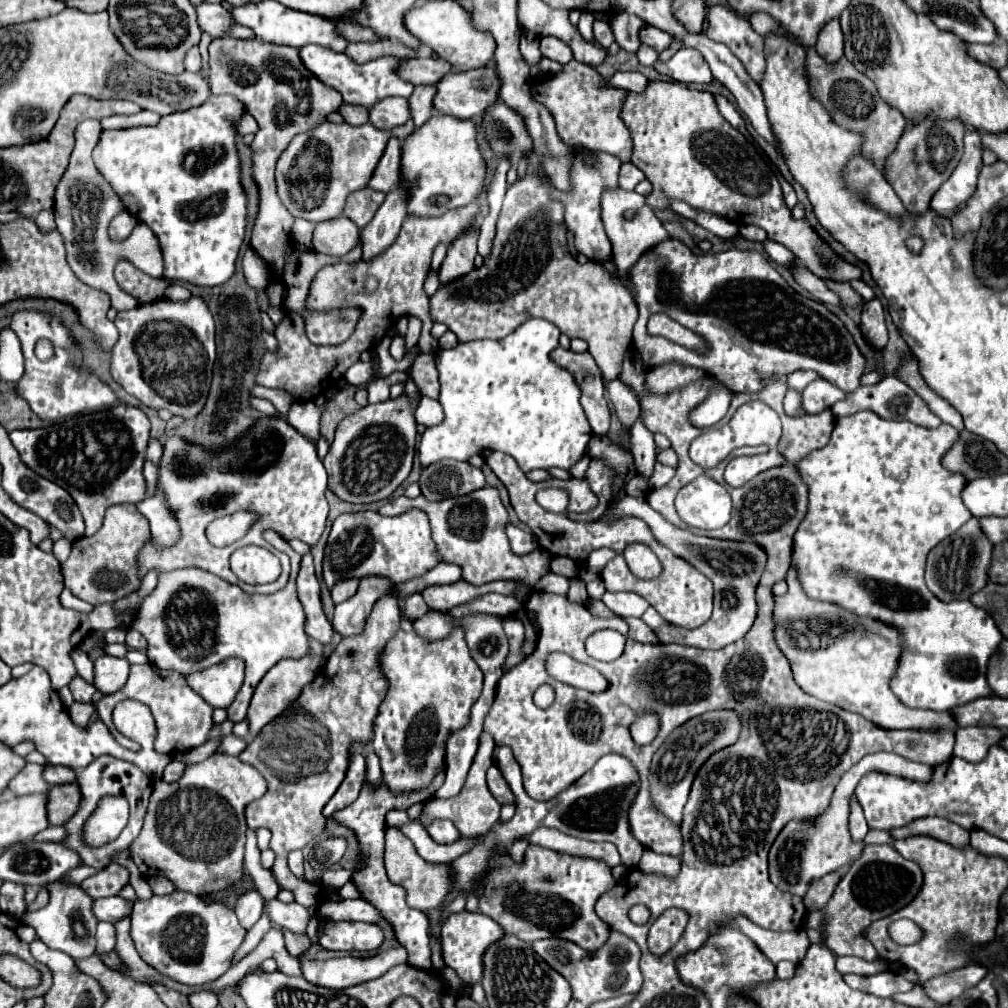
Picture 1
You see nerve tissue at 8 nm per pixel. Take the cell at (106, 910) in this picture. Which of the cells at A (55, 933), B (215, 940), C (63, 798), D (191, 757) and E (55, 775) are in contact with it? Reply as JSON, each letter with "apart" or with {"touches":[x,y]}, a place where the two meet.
{"A":{"touches":[94,912]},"B":{"touches":[132,909]},"C":"apart","D":"apart","E":"apart"}

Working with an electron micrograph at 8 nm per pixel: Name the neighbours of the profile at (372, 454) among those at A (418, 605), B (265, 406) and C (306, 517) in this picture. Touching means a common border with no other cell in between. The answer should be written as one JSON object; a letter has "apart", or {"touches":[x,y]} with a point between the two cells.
{"A":"apart","B":"apart","C":{"touches":[326,472]}}

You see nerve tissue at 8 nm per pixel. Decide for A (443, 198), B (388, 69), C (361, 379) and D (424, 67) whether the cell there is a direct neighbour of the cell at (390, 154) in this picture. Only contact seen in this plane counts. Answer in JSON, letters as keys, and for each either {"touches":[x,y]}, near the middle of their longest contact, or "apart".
{"A":{"touches":[401,162]},"B":"apart","C":"apart","D":"apart"}

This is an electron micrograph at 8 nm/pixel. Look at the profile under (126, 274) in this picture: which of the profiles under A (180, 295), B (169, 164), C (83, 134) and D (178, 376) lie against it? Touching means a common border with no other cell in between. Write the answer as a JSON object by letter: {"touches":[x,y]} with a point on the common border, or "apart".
{"A":{"touches":[167,287]},"B":{"touches":[170,278]},"C":{"touches":[137,269]},"D":{"touches":[150,303]}}

